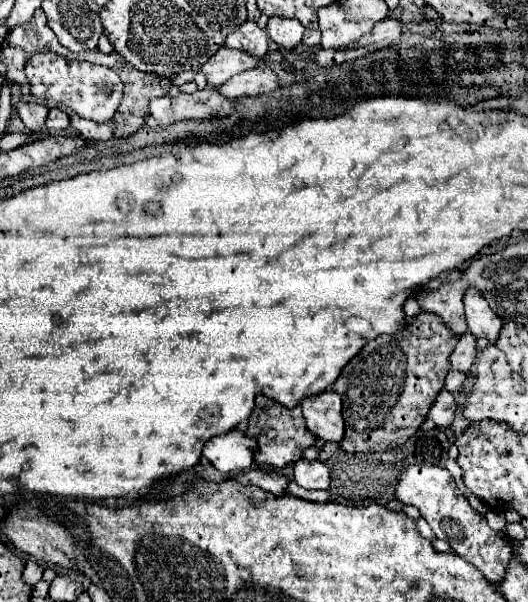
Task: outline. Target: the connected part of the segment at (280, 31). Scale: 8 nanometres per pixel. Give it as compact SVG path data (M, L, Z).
M272 17L268 21L268 35L270 35L272 43L278 45L278 49L294 51L302 41L302 33L304 33L304 27L296 19Z

